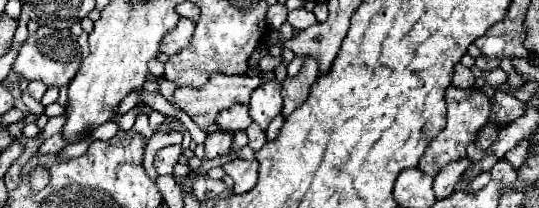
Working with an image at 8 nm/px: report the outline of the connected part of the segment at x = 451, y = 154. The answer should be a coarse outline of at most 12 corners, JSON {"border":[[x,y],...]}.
{"border":[[478,88],[446,90],[448,124],[418,168],[436,176],[466,156],[492,102]]}

